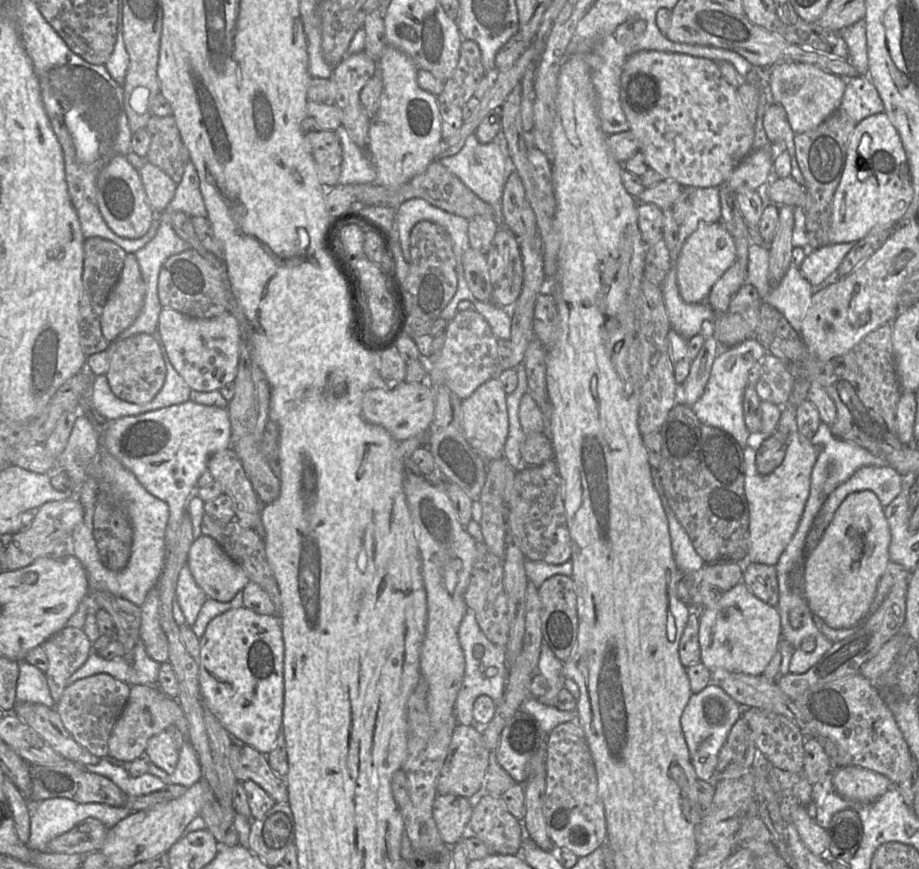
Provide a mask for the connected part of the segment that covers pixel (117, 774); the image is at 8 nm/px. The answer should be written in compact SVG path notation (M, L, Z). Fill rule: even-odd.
M101 758L96 765L87 765L89 772L102 775L113 781L128 797L139 797L165 789L166 783L150 773L133 777L128 769L111 764L106 758Z

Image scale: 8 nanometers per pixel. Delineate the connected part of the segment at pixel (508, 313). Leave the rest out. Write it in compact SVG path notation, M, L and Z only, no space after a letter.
M474 299L474 302L463 300L457 305L458 312L467 309L474 309L482 315L497 339L510 339L512 308L504 308L493 302L481 302L477 299Z

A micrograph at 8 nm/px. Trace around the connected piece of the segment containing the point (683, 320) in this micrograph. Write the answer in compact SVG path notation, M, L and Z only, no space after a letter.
M676 266L670 270L662 284L662 292L671 327L687 341L697 334L710 336L710 324L717 314L705 302L686 303L678 289Z

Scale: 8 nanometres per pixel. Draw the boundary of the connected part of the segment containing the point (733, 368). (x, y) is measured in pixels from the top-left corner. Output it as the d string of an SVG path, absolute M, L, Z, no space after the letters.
M754 337L733 347L721 349L712 365L703 395L690 406L702 423L731 434L742 448L750 445L757 450L764 439L761 433L751 434L747 429L744 421L743 398L748 386L749 371L765 354L767 352Z

